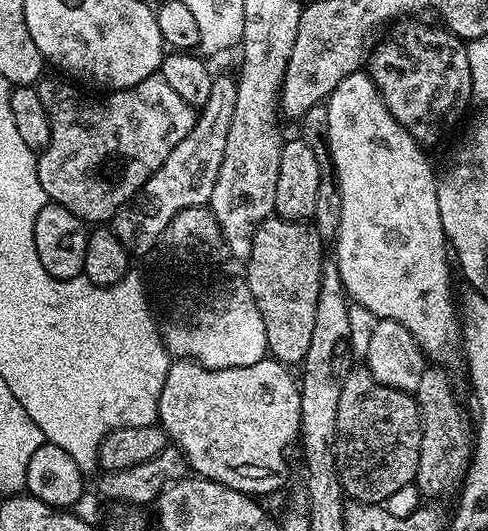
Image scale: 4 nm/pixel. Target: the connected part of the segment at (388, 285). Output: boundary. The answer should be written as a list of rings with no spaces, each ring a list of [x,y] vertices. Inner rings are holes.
[[[363,70],[342,77],[328,96],[326,106],[330,117],[328,144],[342,197],[342,221],[336,230],[334,258],[344,290],[355,306],[370,309],[377,319],[406,325],[433,364],[452,369],[462,359],[462,319],[457,304],[452,304],[454,267],[438,213],[437,172],[432,172],[432,163],[424,156],[425,148],[398,125],[371,75]]]

